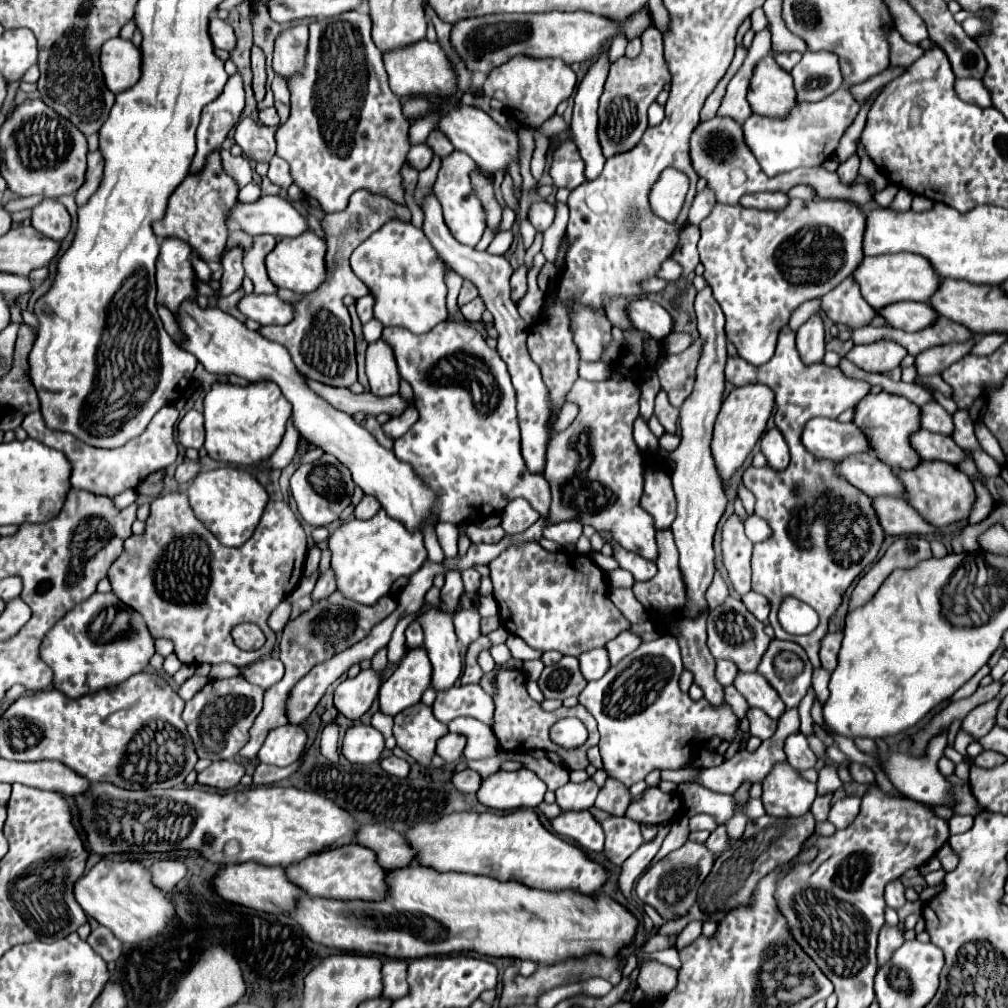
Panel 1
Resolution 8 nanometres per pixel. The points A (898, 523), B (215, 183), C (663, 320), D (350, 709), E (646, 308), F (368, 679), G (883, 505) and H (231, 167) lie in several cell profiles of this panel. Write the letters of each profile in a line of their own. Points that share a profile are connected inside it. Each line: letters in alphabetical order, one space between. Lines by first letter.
A G
B
C E
D F
H

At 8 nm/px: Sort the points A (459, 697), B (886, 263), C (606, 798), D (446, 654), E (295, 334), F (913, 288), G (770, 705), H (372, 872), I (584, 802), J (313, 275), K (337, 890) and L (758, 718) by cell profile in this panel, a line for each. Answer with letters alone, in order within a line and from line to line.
A
B F
C
D
E
G
H K
I
J
L

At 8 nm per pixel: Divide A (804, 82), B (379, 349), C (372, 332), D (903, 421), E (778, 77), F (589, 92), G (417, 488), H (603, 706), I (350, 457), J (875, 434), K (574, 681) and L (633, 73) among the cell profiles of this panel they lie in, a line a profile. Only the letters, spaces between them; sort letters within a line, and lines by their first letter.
A
B
C
D J
E
F
G I
H
K
L

